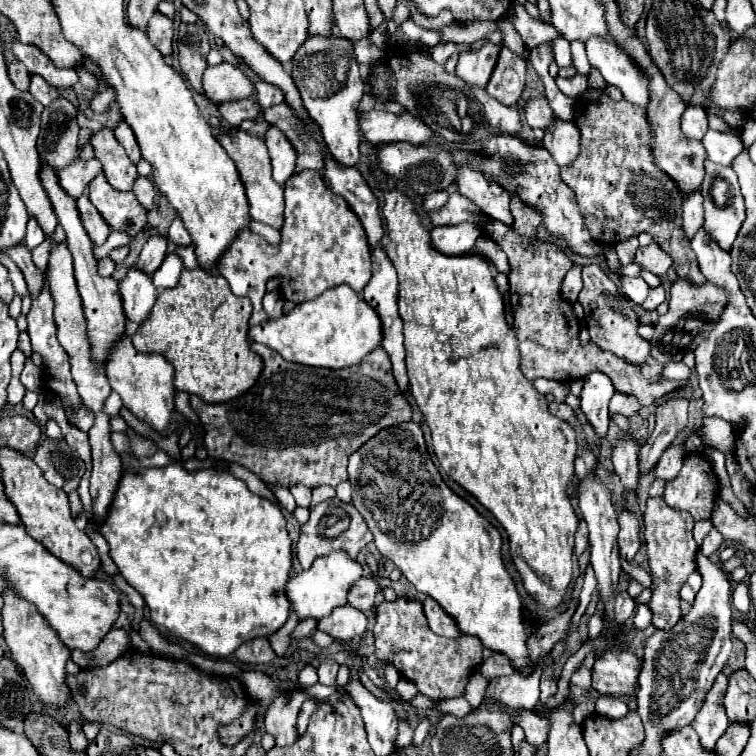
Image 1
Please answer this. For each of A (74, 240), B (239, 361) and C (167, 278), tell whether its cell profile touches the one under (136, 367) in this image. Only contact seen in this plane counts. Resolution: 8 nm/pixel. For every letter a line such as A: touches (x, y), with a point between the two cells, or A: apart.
A: touches (111, 348)
B: touches (163, 357)
C: apart

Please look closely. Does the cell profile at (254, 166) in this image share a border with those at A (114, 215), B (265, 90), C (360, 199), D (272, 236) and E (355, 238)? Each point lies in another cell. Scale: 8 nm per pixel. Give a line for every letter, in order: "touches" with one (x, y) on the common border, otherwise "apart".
A: apart
B: apart
C: apart
D: touches (266, 224)
E: touches (283, 208)

